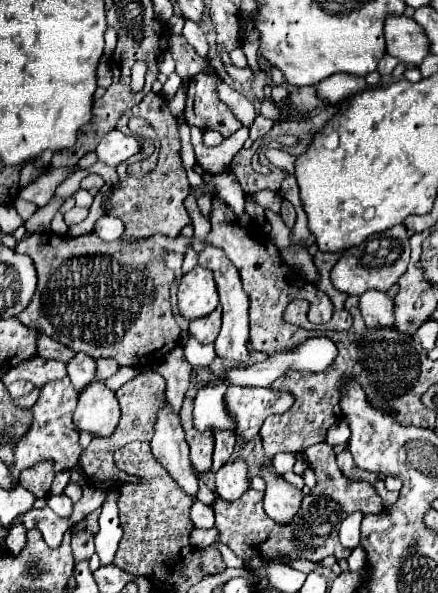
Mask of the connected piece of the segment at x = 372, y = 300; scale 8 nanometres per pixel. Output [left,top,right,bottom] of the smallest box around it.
[359,289,393,328]

